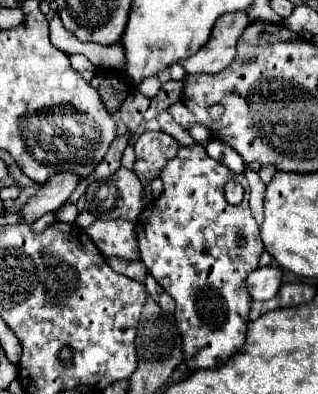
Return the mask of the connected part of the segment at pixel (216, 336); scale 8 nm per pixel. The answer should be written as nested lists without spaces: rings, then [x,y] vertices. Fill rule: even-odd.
[[[202,144],[180,146],[178,154],[160,172],[160,178],[164,182],[162,196],[144,208],[136,222],[140,260],[176,302],[174,316],[182,338],[186,366],[190,370],[220,368],[246,342],[246,328],[250,324],[248,312],[252,302],[246,288],[246,276],[258,268],[258,260],[264,250],[260,228],[248,208],[248,182],[244,176],[232,174],[232,170],[228,170],[224,164],[210,160]],[[236,178],[244,186],[244,200],[238,206],[228,204],[224,198],[224,184]]]

